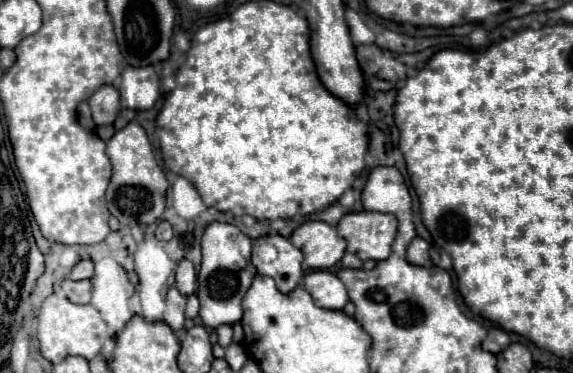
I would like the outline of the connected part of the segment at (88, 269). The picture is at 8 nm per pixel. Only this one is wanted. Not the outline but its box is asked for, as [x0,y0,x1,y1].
[70,261,94,279]

